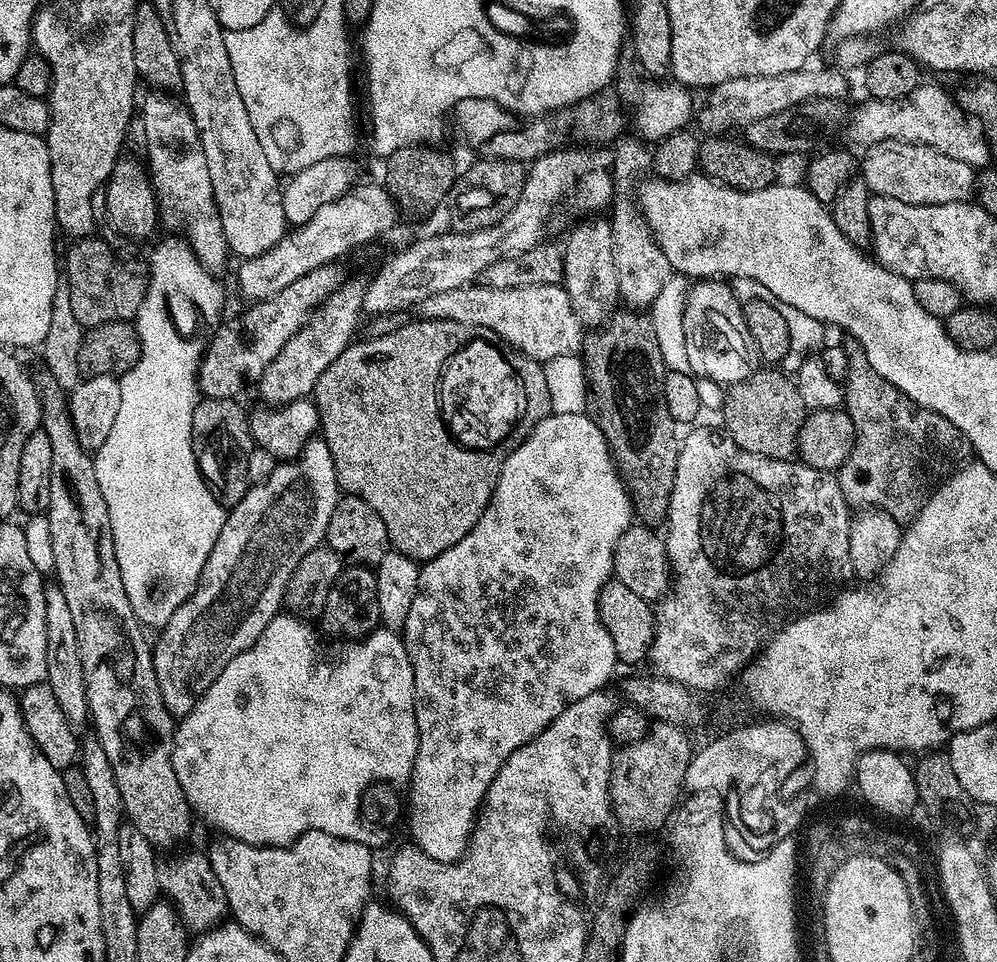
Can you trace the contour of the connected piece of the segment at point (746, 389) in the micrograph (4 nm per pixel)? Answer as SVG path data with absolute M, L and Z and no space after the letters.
M758 370L742 382L727 385L725 392L728 393L724 396L725 426L723 427L726 429L726 435L735 444L742 446L742 450L750 450L750 454L762 454L766 458L775 460L787 460L797 455L806 409L799 388L783 371Z

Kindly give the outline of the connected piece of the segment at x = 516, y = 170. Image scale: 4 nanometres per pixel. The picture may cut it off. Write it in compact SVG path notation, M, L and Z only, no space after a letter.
M477 159L477 164L472 164L468 169L461 171L456 178L456 187L450 193L452 204L451 227L458 232L477 232L494 226L518 202L524 189L526 168L518 161Z

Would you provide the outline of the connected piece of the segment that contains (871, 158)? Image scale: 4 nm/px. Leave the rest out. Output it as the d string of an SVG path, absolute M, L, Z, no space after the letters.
M886 140L869 147L863 154L862 179L868 191L878 196L898 198L898 202L911 204L958 204L977 191L977 169L924 144Z

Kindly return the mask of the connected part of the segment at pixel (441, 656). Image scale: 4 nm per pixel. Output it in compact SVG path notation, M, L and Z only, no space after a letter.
M579 412L578 414L553 414L544 420L539 420L528 437L510 453L506 458L506 462L500 466L500 477L496 483L494 494L490 498L490 502L486 506L482 518L478 518L474 530L470 530L470 534L466 534L466 538L462 538L462 542L450 546L450 550L438 554L438 558L427 561L427 563L419 569L419 595L414 598L409 616L406 618L402 627L402 639L408 651L408 657L412 659L412 669L414 670L414 686L416 687L416 725L418 726L418 750L416 751L416 761L412 767L412 774L410 777L410 785L412 784L412 804L410 800L410 812L412 808L412 817L409 818L408 824L412 827L411 843L415 845L415 847L421 848L430 858L434 858L438 862L453 864L454 861L460 859L460 857L465 854L468 837L472 835L472 826L476 823L476 817L479 813L480 805L484 802L486 790L490 786L490 782L494 782L494 774L498 774L502 762L506 762L506 758L510 758L510 754L514 750L518 750L518 746L530 742L539 732L546 730L546 726L550 726L550 722L554 722L554 718L558 718L558 714L562 714L562 710L570 702L578 702L578 698L586 698L586 694L601 691L601 689L607 685L604 683L611 678L612 671L618 668L618 661L614 654L614 642L610 642L610 634L606 634L606 626L602 626L602 622L600 621L600 615L598 614L598 598L600 597L600 591L604 583L613 579L614 573L612 571L612 563L614 562L614 550L616 549L618 538L622 538L622 534L627 530L629 524L633 523L633 520L634 509L628 490L624 487L624 481L621 480L620 473L616 470L616 464L612 460L612 452L608 448L606 438L602 434L602 430L599 426L596 425L595 420L592 419L591 415L585 414L584 412Z

